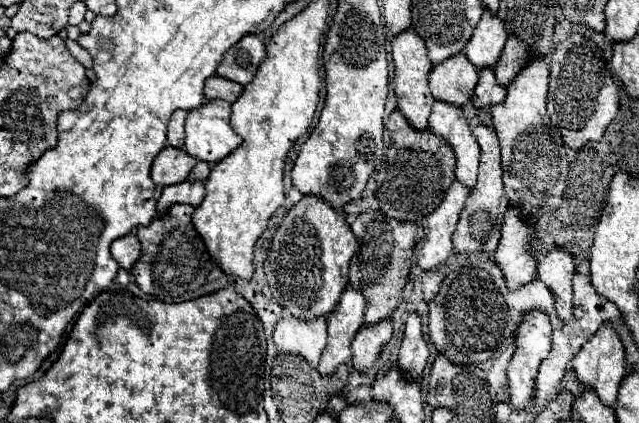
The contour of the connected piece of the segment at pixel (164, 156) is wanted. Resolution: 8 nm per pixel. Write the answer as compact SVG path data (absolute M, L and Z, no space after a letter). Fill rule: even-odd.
M165 147L153 161L151 179L157 185L177 185L189 179L195 167L195 159L191 159L183 149Z

